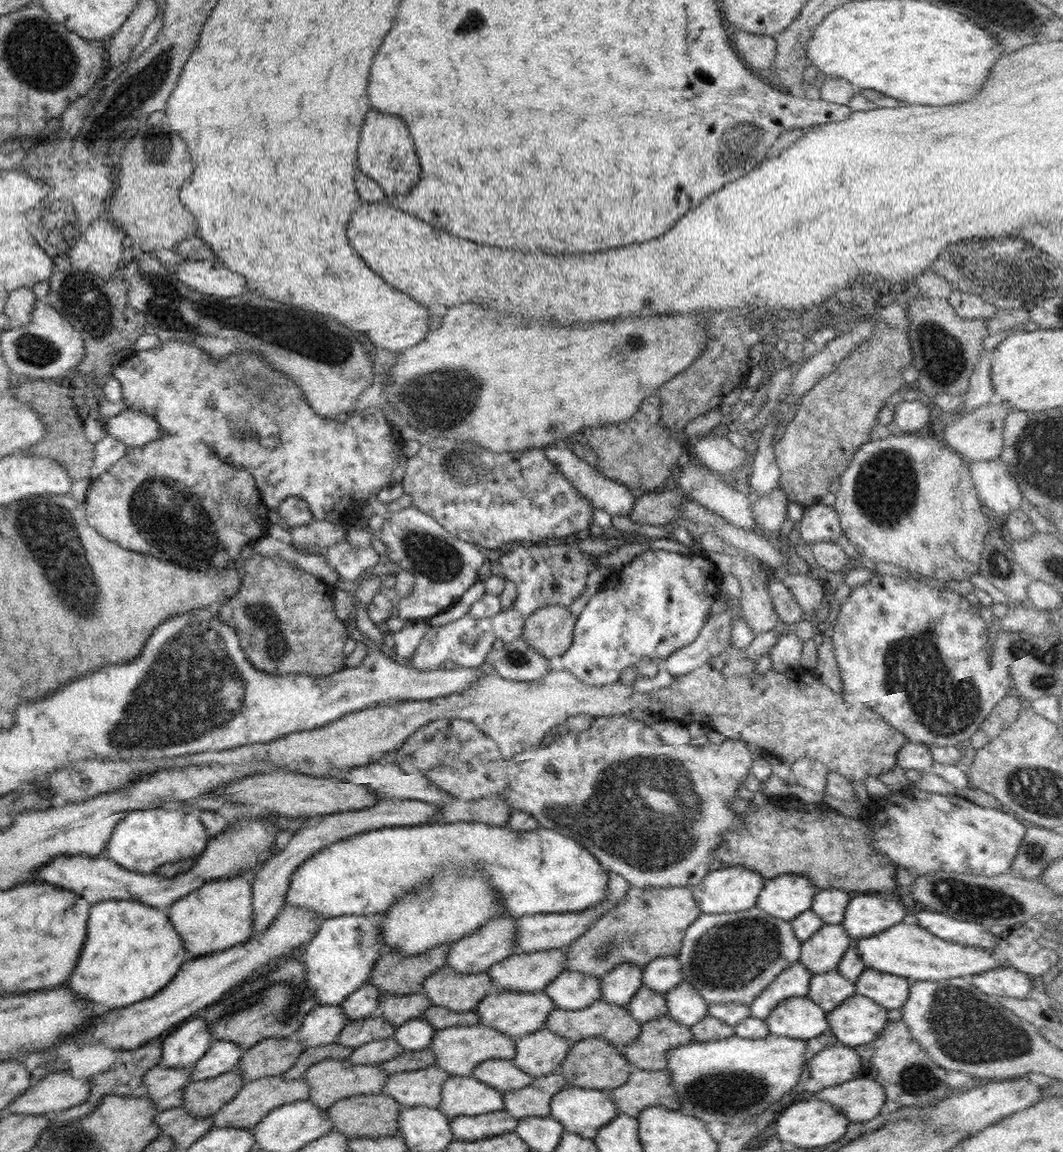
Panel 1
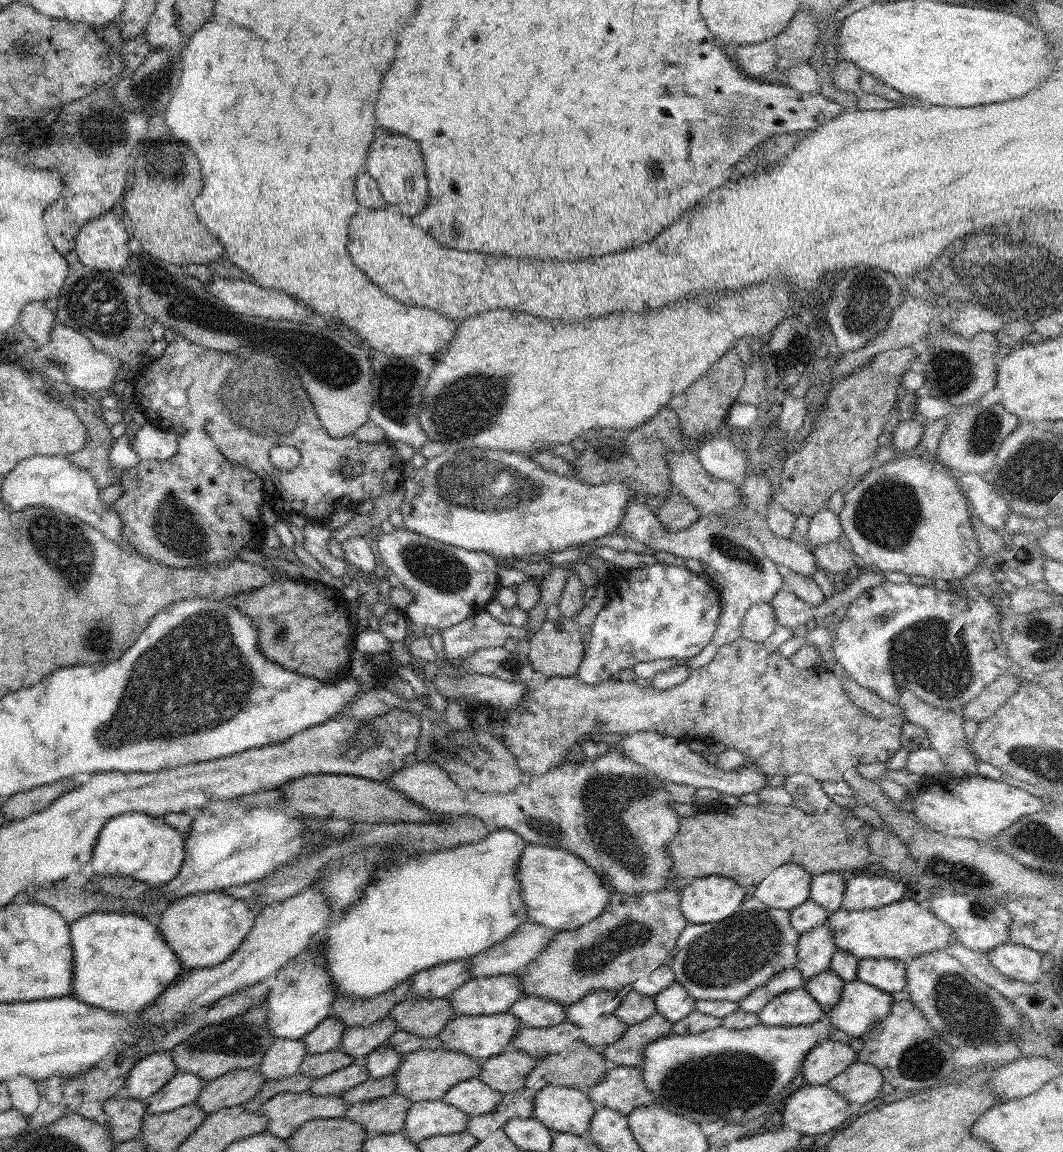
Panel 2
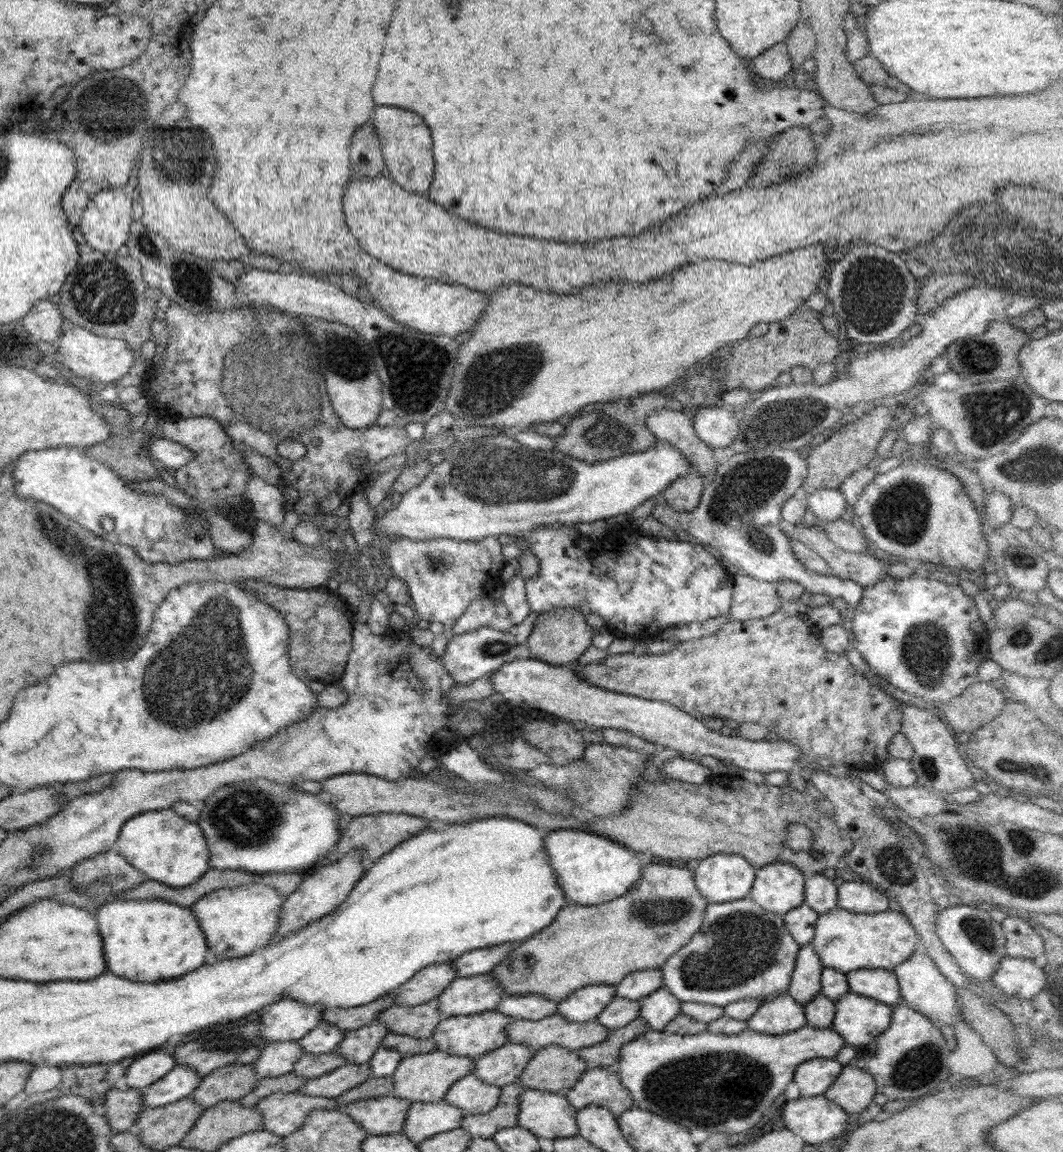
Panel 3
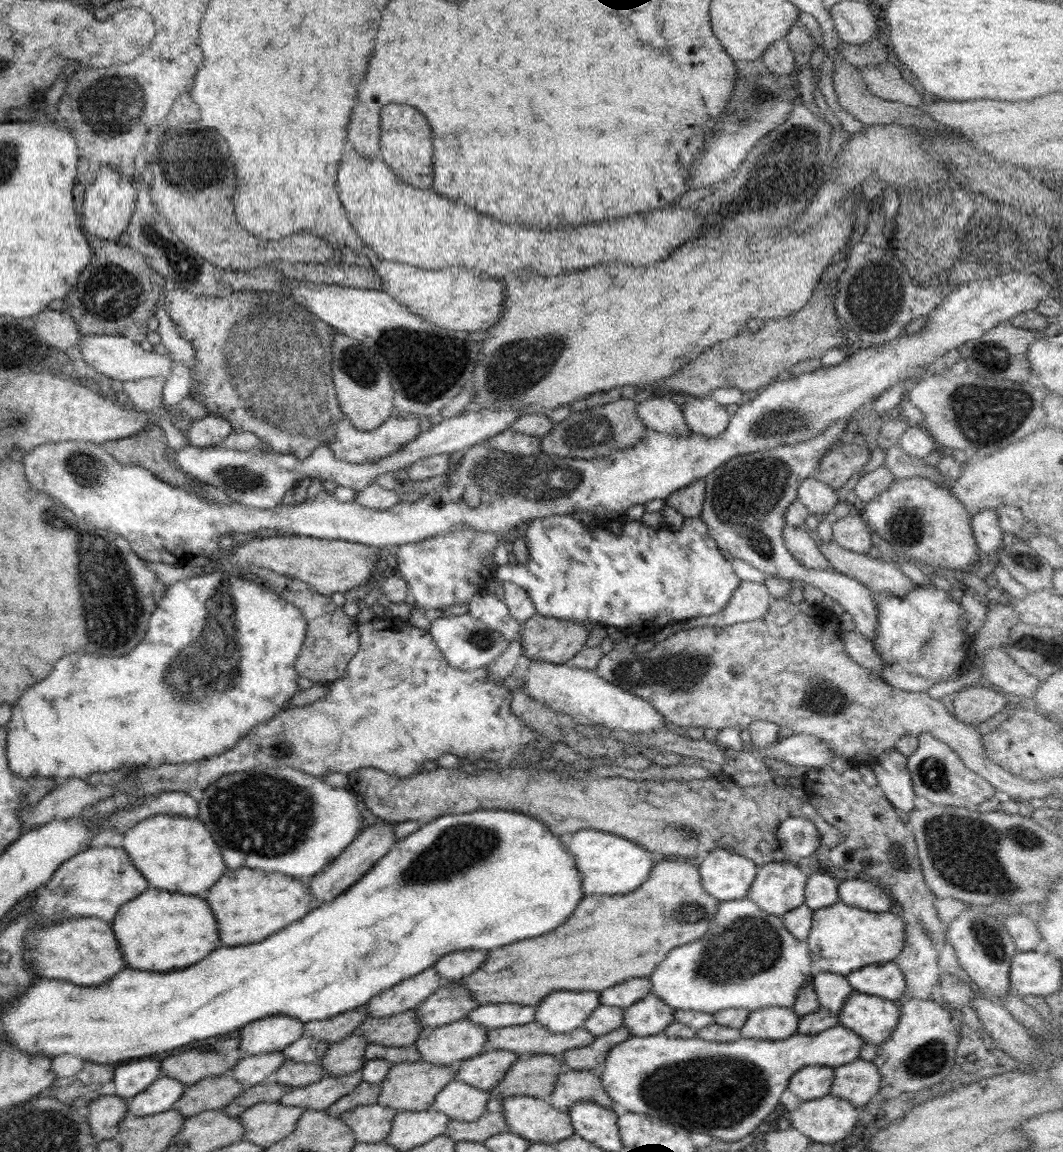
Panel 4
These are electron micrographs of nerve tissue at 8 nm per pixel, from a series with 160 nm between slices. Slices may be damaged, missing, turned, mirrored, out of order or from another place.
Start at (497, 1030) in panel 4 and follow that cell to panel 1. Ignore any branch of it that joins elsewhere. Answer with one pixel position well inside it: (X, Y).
(604, 1020)

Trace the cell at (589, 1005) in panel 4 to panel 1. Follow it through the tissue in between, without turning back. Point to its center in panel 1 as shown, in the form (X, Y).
(622, 983)

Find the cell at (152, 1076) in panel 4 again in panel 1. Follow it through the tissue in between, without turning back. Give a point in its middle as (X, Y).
(182, 1049)

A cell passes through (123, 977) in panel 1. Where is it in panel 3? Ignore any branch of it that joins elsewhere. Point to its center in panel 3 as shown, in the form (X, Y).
(150, 942)

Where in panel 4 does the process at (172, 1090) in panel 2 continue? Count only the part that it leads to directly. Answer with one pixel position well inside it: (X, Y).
(162, 1096)

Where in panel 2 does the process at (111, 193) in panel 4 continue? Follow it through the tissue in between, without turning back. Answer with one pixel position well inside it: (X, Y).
(103, 245)

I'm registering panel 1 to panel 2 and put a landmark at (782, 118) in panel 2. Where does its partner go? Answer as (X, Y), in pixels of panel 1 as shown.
(788, 116)

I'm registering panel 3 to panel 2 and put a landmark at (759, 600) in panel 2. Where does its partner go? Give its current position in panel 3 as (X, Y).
(768, 579)

